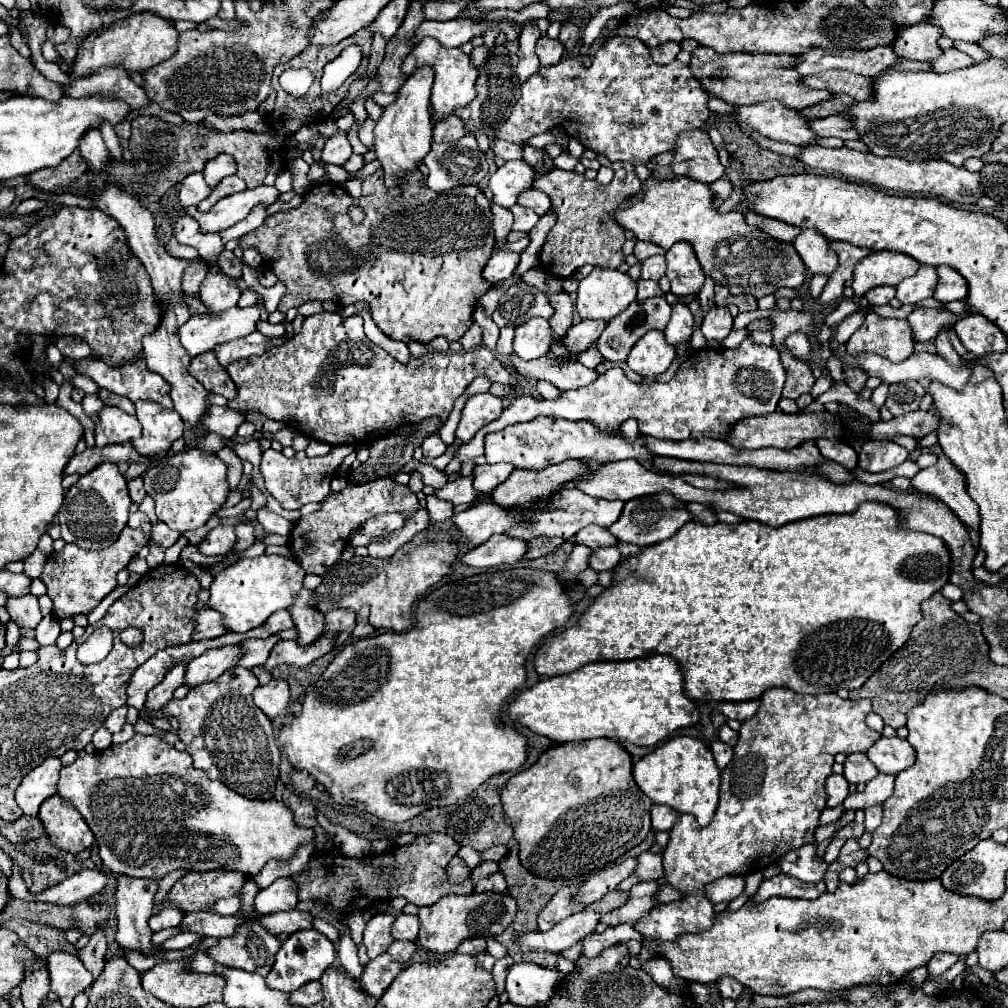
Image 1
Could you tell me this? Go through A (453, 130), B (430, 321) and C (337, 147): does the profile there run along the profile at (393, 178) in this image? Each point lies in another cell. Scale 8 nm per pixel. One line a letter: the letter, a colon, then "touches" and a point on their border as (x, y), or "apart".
A: touches (432, 132)
B: touches (397, 184)
C: apart

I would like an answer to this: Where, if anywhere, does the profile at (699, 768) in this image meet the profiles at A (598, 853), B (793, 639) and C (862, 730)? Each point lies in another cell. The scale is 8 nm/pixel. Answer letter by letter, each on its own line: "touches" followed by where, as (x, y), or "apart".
A: touches (638, 785)
B: apart
C: touches (716, 807)

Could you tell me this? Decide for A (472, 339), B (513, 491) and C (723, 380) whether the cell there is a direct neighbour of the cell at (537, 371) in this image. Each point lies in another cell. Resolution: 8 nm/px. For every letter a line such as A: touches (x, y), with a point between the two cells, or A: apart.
A: apart
B: apart
C: touches (580, 387)

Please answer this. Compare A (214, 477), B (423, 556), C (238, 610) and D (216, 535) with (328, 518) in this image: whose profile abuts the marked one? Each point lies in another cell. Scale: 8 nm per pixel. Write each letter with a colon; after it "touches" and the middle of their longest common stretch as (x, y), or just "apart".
A: apart
B: touches (330, 567)
C: touches (300, 565)
D: apart

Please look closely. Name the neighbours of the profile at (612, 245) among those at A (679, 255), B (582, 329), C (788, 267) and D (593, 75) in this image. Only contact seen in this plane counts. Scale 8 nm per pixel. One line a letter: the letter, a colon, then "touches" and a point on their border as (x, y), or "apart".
A: apart
B: apart
C: touches (617, 221)
D: touches (625, 161)

